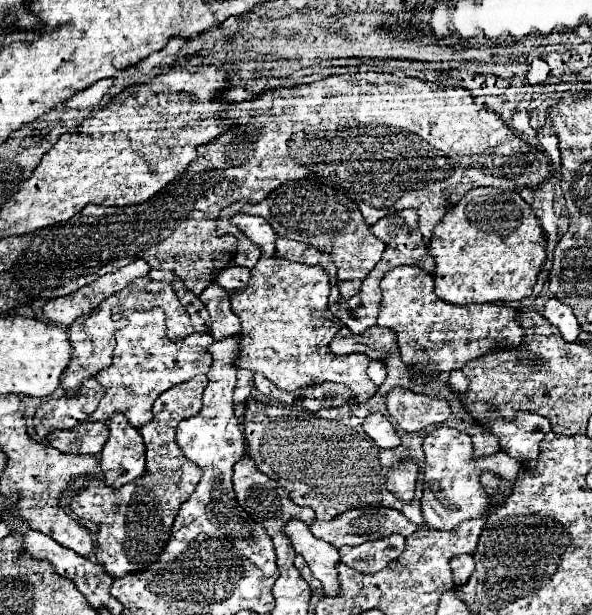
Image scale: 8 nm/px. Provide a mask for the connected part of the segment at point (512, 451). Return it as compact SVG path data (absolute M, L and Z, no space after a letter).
M517 414L513 422L503 422L501 428L493 428L491 424L487 428L499 436L501 448L519 462L537 458L539 442L551 432L549 420L535 414Z

